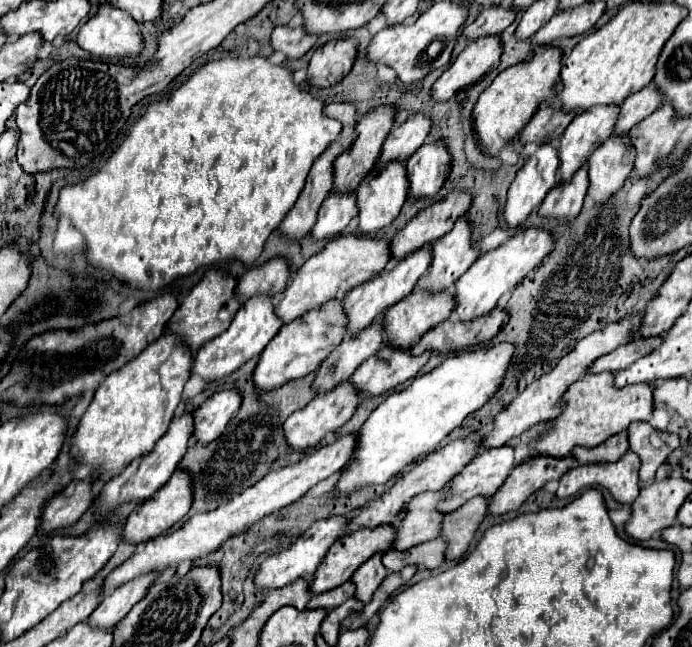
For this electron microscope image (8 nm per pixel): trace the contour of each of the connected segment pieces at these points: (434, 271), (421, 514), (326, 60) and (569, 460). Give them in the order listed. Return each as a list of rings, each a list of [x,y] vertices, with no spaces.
[[[461,216],[451,232],[431,242],[429,250],[433,256],[431,266],[429,272],[419,278],[417,286],[425,292],[441,292],[447,286],[453,286],[453,282],[477,260],[467,218]]]
[[[447,490],[439,492],[425,492],[421,496],[415,496],[407,506],[405,520],[397,526],[397,550],[407,550],[411,546],[429,542],[437,536],[441,536],[441,520],[445,514],[437,508],[441,500],[445,500]]]
[[[331,40],[315,50],[309,68],[307,82],[315,88],[329,88],[333,84],[331,76],[337,76],[337,82],[345,78],[353,66],[357,54],[355,40]]]
[[[531,456],[523,460],[513,468],[503,486],[491,498],[489,514],[505,514],[509,510],[517,510],[527,500],[527,496],[543,488],[549,480],[561,478],[575,464],[577,460],[573,460],[573,456]]]

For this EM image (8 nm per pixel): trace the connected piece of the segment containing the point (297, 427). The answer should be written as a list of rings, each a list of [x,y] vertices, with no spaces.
[[[343,382],[339,384],[335,390],[327,392],[325,396],[315,396],[305,408],[293,412],[285,424],[283,424],[283,432],[285,432],[285,442],[289,448],[295,448],[295,450],[309,450],[309,448],[315,448],[325,436],[327,432],[337,432],[355,412],[359,404],[359,398],[357,398],[357,392],[353,390],[353,386],[349,382]]]

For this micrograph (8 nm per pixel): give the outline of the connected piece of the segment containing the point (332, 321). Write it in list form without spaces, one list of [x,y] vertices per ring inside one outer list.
[[[341,298],[331,300],[319,310],[311,310],[303,314],[299,320],[285,324],[273,340],[263,348],[259,362],[253,370],[253,384],[257,388],[279,388],[281,384],[311,374],[317,364],[329,356],[329,352],[343,340],[345,336],[345,318],[341,310]]]

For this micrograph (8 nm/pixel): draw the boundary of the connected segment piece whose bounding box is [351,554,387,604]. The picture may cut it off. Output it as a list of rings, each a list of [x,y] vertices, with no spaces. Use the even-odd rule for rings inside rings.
[[[375,554],[371,556],[365,564],[361,564],[355,574],[353,574],[353,582],[357,586],[355,590],[355,598],[359,598],[361,602],[369,604],[369,600],[373,598],[373,592],[375,588],[385,580],[387,576],[387,568],[381,564],[381,558],[383,554]]]

